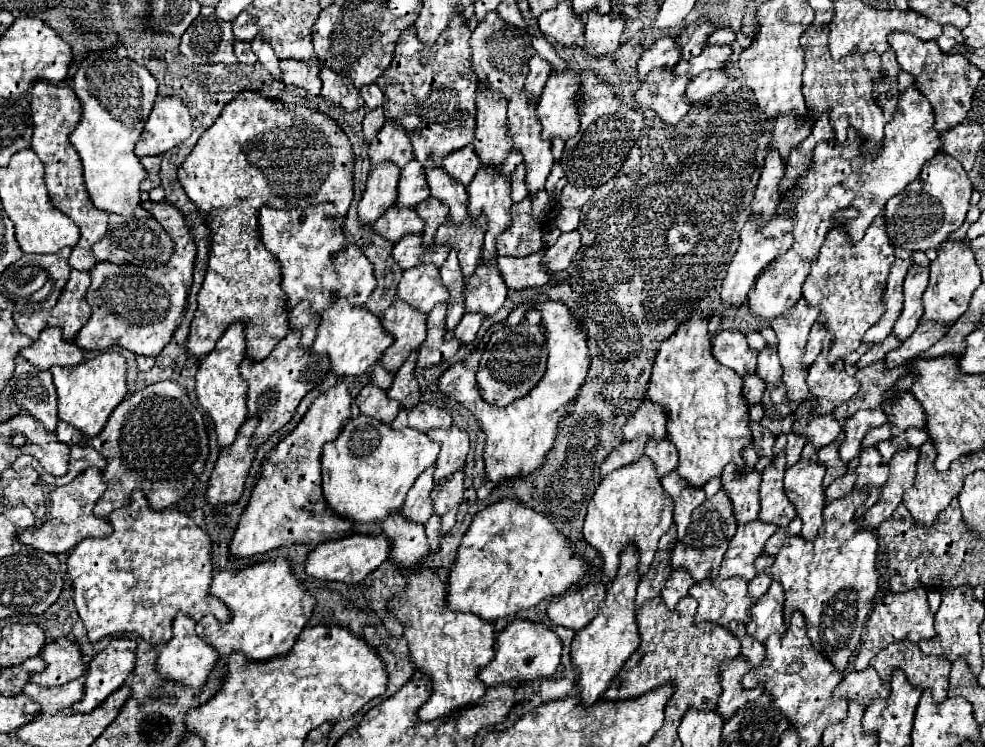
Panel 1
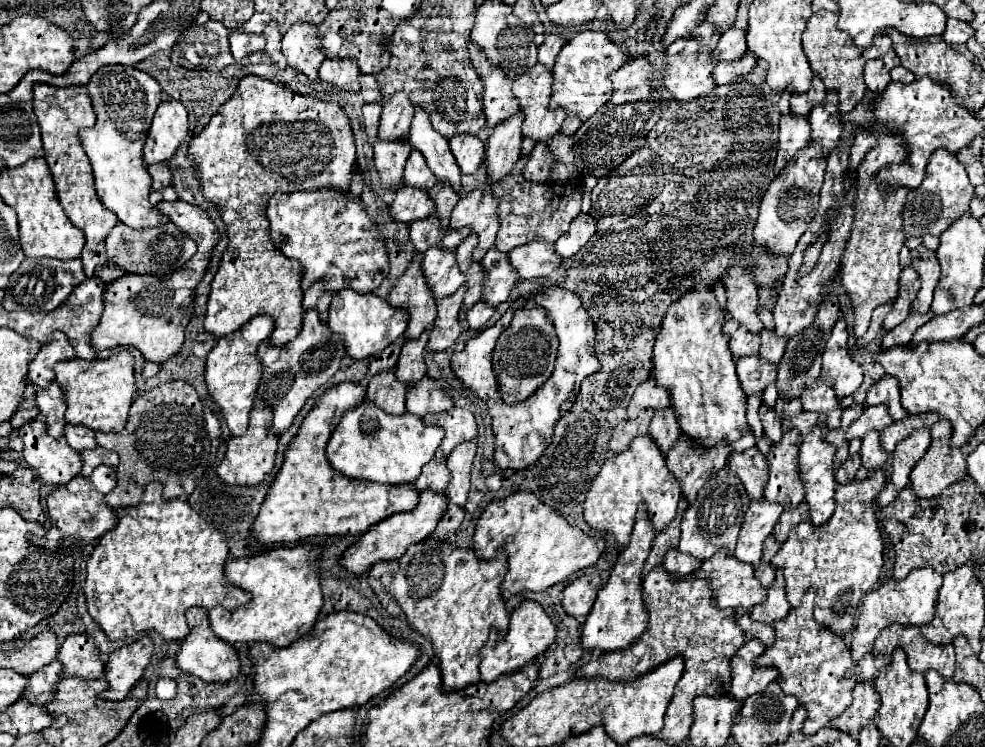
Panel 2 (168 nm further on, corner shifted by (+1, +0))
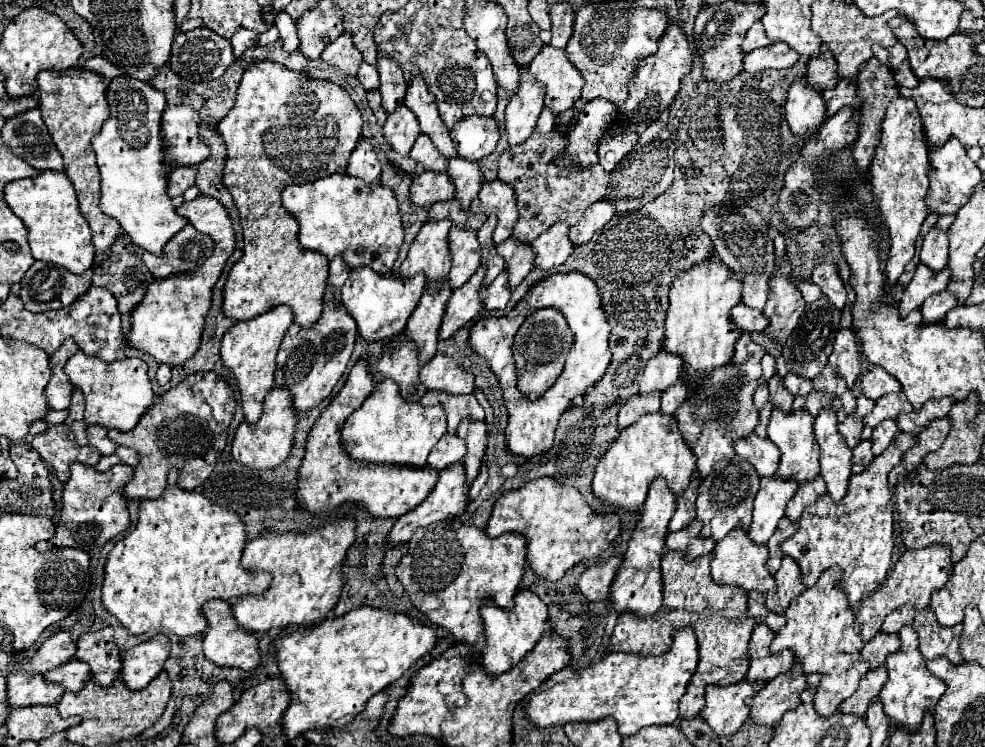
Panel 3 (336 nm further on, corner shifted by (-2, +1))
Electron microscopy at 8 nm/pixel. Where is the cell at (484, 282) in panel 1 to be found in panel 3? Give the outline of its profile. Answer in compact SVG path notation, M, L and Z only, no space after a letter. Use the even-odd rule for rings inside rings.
M513 238L505 240L503 244L497 246L497 252L505 258L507 268L509 270L509 284L515 288L521 284L521 280L533 270L533 260L535 260L535 252L531 248L531 244L527 242L517 242Z

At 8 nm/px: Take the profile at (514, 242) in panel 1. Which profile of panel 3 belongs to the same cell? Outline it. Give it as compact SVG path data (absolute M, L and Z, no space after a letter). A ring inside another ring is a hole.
M551 130L545 136L533 132L523 144L509 146L499 156L499 178L505 184L511 184L517 194L519 220L513 228L511 238L517 238L521 242L533 242L557 220L565 220L569 226L573 226L583 216L587 206L607 196L609 174L601 166L569 168L555 164L555 160L565 154L567 144L569 142L565 132Z

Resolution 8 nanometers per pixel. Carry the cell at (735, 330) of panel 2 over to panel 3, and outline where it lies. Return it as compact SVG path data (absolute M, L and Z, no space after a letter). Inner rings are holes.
M737 304L733 310L731 310L731 318L733 322L741 328L741 330L765 330L767 324L769 324L769 318L761 312L761 310L753 310L745 304Z

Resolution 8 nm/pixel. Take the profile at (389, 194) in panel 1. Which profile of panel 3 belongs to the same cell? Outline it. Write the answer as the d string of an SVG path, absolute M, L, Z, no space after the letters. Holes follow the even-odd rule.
M399 104L397 110L389 114L383 126L383 132L385 132L385 140L391 144L395 152L409 154L421 128L419 128L419 120L413 114L413 110L409 110L405 104Z

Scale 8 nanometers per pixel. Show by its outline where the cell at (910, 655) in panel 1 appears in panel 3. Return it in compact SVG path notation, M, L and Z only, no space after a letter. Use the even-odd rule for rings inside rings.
M899 606L885 618L881 630L891 634L899 632L901 626L905 624L911 624L919 634L919 650L925 660L945 656L955 664L963 662L963 656L959 652L959 642L963 632L961 622L955 624L953 628L945 628L937 622L937 616L933 610L929 610L929 606L923 610L917 610L913 606Z

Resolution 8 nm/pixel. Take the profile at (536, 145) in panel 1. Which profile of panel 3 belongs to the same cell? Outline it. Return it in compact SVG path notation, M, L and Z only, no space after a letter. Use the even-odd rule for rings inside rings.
M545 44L537 58L533 58L529 72L547 88L545 106L553 108L555 114L573 108L575 100L581 96L583 76L567 60L565 50Z

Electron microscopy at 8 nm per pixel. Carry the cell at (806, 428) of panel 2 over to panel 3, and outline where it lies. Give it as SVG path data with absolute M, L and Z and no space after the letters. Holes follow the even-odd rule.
M811 390L807 396L805 396L805 408L811 412L811 416L817 416L819 414L819 410L821 408L825 408L825 406L829 406L833 402L833 396L825 396L823 392L815 392L815 390Z

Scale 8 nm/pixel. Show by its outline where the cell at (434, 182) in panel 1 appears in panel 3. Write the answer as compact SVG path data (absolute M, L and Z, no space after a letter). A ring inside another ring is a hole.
M413 68L413 72L411 72L411 82L407 84L403 102L405 102L405 106L409 106L415 112L415 116L419 118L419 124L421 124L421 132L425 132L433 140L437 150L441 154L445 154L447 158L457 156L455 146L449 138L449 128L439 118L435 96L429 92L429 88L417 68Z

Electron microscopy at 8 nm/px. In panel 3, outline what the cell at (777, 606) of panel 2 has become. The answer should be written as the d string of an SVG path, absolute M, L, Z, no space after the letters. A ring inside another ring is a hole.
M783 556L783 564L775 572L775 582L777 582L777 586L767 592L767 602L765 604L773 612L785 612L789 602L805 590L799 564L793 558Z

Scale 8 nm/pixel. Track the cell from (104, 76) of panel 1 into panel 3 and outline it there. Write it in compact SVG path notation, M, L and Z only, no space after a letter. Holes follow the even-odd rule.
M117 78L107 90L107 100L111 118L91 144L101 172L101 210L121 224L133 244L161 256L165 244L187 224L167 194L169 168L165 164L161 136L161 116L167 108L165 94L147 82Z

